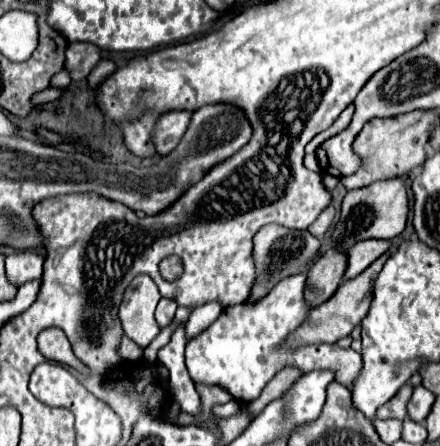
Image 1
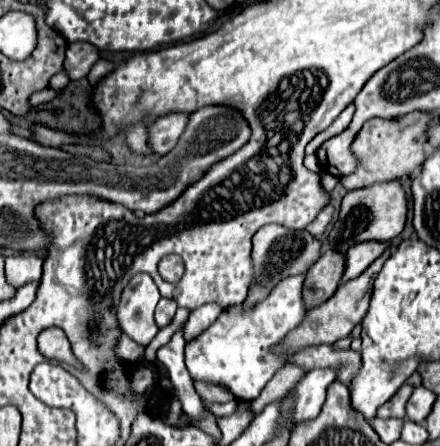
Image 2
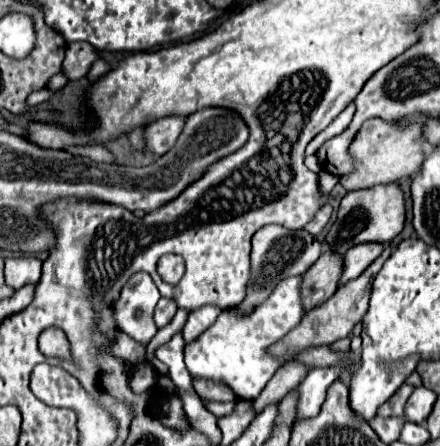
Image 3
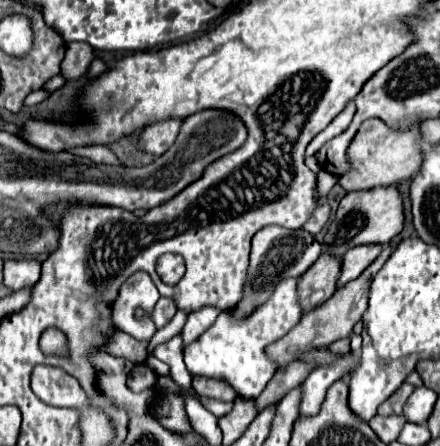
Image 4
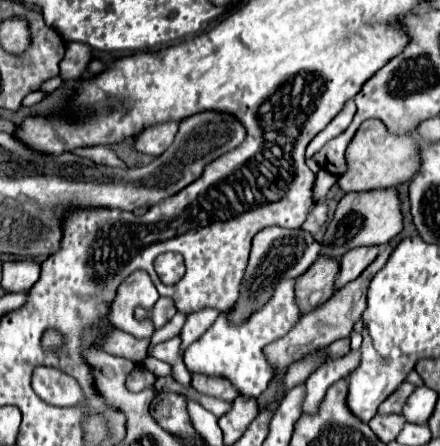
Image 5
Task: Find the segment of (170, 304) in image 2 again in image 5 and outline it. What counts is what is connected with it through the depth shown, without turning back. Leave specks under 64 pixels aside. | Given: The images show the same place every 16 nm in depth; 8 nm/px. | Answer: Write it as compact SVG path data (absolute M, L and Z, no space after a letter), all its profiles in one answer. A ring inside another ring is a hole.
M158 298L158 302L154 304L154 308L150 311L147 311L142 307L138 307L135 310L135 316L137 319L141 320L148 318L152 320L152 324L154 324L156 328L164 326L174 314L176 314L176 306L172 304L170 298Z

